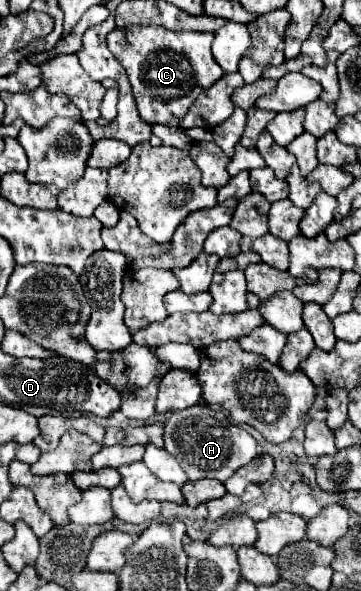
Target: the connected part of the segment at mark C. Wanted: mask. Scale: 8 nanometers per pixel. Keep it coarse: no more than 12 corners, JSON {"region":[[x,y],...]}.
{"region":[[211,33],[107,35],[143,121],[179,127],[221,79]]}

